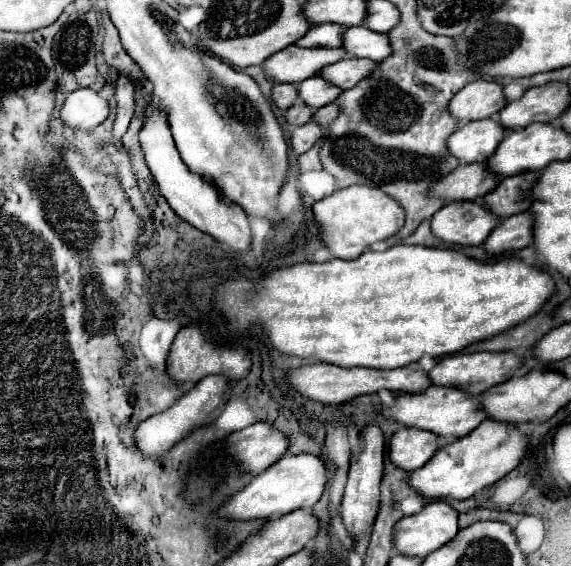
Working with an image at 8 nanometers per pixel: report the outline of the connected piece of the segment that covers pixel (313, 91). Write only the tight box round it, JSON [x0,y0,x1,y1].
[298,76,342,108]

